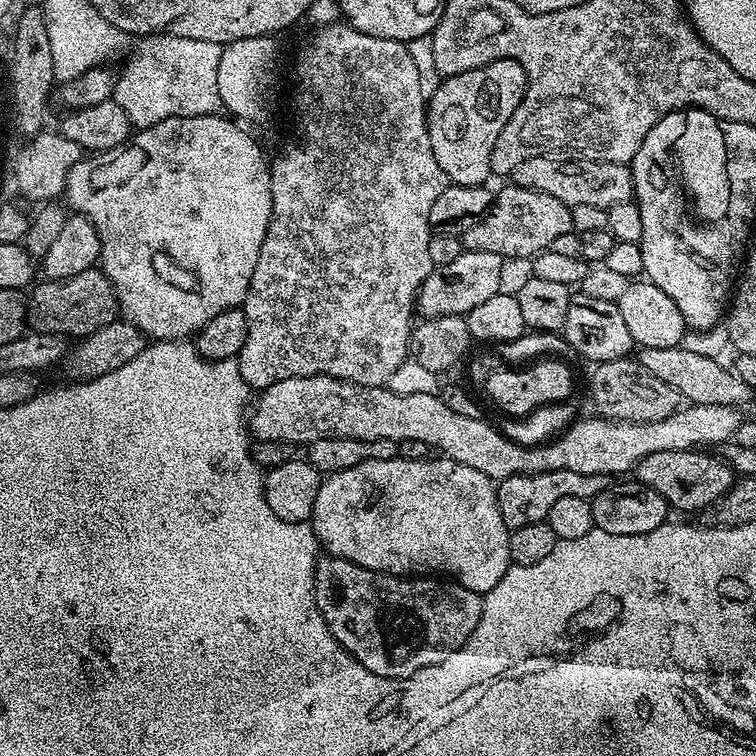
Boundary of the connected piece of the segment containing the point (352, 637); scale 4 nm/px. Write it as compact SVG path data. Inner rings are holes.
M327 554L321 555L316 562L314 574L314 594L318 610L330 626L330 634L352 657L368 672L386 678L402 678L450 658L474 634L474 626L482 618L484 605L481 593L466 590L466 586L448 578L405 578L387 572L366 570L346 558Z

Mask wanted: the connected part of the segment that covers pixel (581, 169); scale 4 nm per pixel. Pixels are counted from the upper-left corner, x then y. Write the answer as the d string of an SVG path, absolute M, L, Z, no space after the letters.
M554 156L526 158L526 162L522 162L522 166L518 166L512 171L510 180L515 187L550 194L554 198L558 198L558 202L567 204L569 208L598 206L608 209L618 202L632 200L634 196L631 167L627 164L615 164L614 162Z

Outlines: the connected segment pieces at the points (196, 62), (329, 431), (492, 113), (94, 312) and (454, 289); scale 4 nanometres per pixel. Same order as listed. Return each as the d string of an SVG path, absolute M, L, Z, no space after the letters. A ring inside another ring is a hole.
M148 34L136 48L136 53L124 64L124 73L116 76L114 99L122 110L128 112L133 129L149 128L166 118L175 116L215 116L222 105L218 94L218 62L224 48L214 42L202 42L194 38Z
M295 376L294 378L282 378L282 382L274 382L269 388L263 389L263 391L259 393L259 396L260 405L258 405L256 409L253 407L250 412L250 432L256 440L273 440L274 442L282 442L283 444L291 444L293 446L299 446L299 444L301 444L301 446L307 446L314 442L318 442L322 438L330 438L331 440L395 440L397 442L404 439L418 439L428 444L429 449L436 450L436 448L441 448L441 450L444 451L441 453L449 460L462 462L466 466L474 466L474 470L486 474L488 479L493 482L505 480L511 476L537 476L543 472L553 472L554 470L562 470L563 468L566 470L574 470L574 474L598 474L599 476L606 476L609 478L620 478L623 477L620 476L623 472L631 473L633 469L635 469L636 464L642 462L642 458L646 458L646 454L658 454L658 450L686 450L687 448L700 450L705 446L716 446L712 444L720 444L719 446L727 445L729 441L735 437L742 419L740 408L714 406L713 404L694 404L681 407L674 414L670 414L670 418L662 418L662 422L609 420L604 419L603 416L591 414L591 416L586 417L585 420L582 420L582 418L572 420L571 424L559 433L558 438L549 439L547 442L538 444L535 447L528 447L526 445L516 444L508 436L504 436L495 423L493 423L493 425L487 424L487 419L466 418L465 415L454 413L436 392L431 392L430 394L394 394L386 386L375 388L374 386L351 384L350 382L339 380L333 376Z
M502 58L462 74L445 76L426 100L430 150L449 181L462 186L484 186L492 176L494 142L518 110L528 85L528 75L516 60Z
M99 267L82 270L82 274L74 274L74 278L69 280L48 280L43 283L37 283L31 289L32 296L30 292L27 297L28 324L33 332L83 338L118 318L118 305L112 284Z
M465 251L454 258L447 266L435 266L432 273L422 282L420 292L416 295L415 307L424 318L433 316L462 316L467 317L474 306L494 298L504 287L505 257L485 252Z

